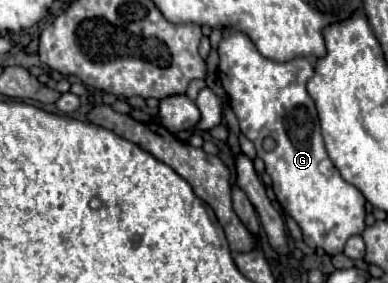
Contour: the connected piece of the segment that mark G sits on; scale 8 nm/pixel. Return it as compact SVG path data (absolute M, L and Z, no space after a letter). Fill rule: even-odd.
M236 30L222 38L218 56L218 78L228 94L242 134L254 142L258 156L266 164L266 172L272 176L272 188L284 214L298 222L304 242L310 248L324 248L330 256L340 254L346 240L362 234L366 228L366 200L356 186L340 176L326 152L316 106L306 90L316 62L312 58L272 62L256 50L246 34ZM266 138L274 140L274 148L264 148Z

